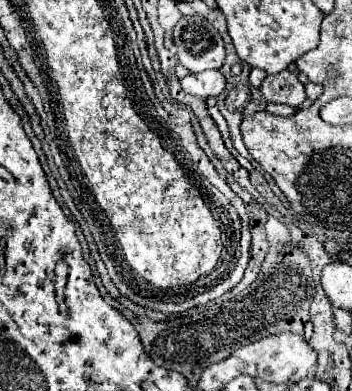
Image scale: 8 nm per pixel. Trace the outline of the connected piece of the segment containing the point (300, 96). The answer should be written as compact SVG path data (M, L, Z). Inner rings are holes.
M283 70L275 76L267 76L261 84L261 92L267 102L281 102L287 106L301 106L305 96L305 86L299 76L291 70Z

